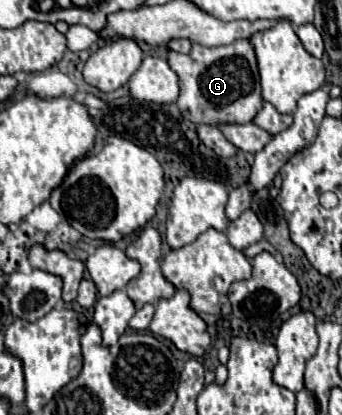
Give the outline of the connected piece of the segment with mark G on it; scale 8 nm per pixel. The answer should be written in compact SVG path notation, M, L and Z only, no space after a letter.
M247 39L223 45L223 47L203 47L203 45L193 45L191 53L175 53L169 51L167 63L169 67L179 75L179 99L177 107L185 119L191 119L193 123L209 123L209 125L227 125L227 123L251 123L253 117L257 115L259 107L263 105L261 99L261 83L259 83L259 73L257 73L257 61L255 61L255 51Z

